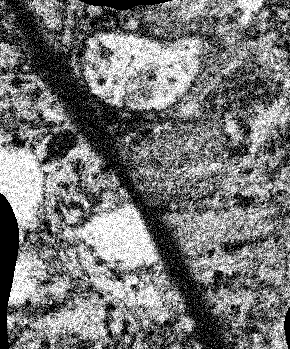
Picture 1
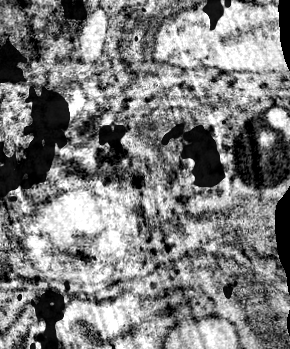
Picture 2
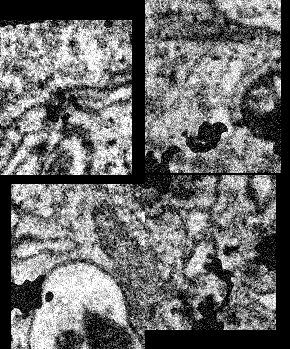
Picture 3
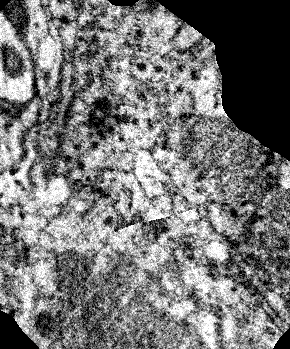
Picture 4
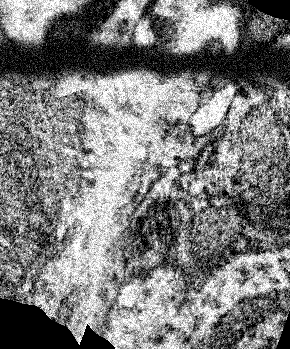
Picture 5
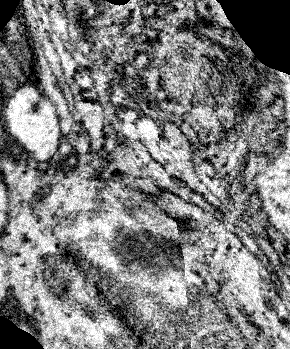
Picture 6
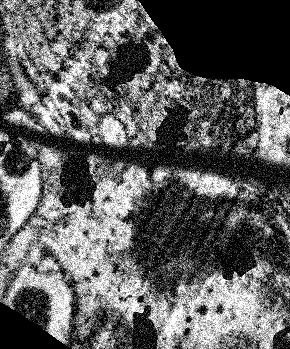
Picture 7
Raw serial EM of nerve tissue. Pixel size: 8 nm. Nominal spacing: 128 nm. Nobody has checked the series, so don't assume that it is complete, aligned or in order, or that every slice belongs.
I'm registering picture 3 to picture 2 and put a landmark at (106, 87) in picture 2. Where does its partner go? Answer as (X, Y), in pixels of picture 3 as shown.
(240, 211)

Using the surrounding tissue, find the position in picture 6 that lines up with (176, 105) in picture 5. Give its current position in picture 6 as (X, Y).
(147, 183)

